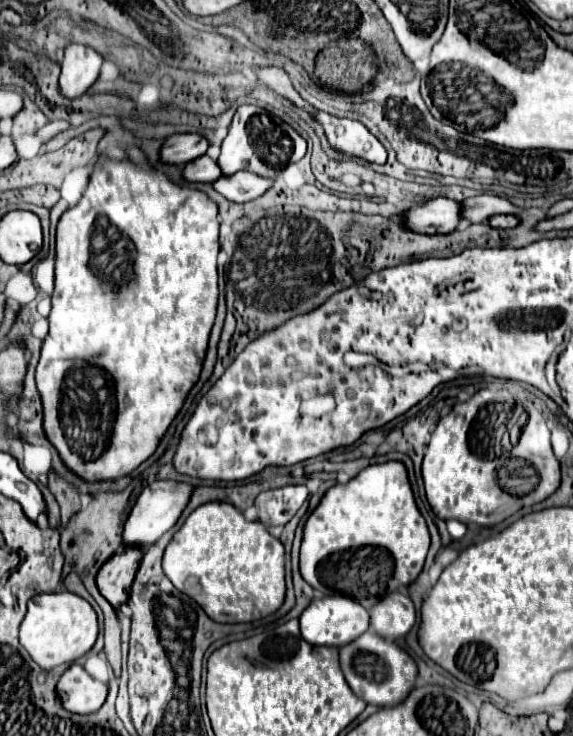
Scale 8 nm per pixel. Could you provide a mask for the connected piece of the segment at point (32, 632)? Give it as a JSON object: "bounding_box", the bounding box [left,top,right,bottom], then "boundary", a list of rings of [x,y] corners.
{"bounding_box":[19,591,97,671],"boundary":[[[69,591],[35,595],[27,605],[27,615],[19,629],[19,643],[27,649],[31,659],[49,671],[63,663],[73,663],[83,657],[97,639],[97,615],[93,607]]]}

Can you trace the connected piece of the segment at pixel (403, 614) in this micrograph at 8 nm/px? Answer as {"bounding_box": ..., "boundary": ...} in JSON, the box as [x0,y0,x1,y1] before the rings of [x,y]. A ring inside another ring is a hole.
{"bounding_box":[369,591,415,641],"boundary":[[[393,591],[393,595],[387,595],[381,599],[381,603],[373,605],[369,615],[373,631],[389,641],[405,637],[407,631],[415,625],[413,601],[399,591]]]}

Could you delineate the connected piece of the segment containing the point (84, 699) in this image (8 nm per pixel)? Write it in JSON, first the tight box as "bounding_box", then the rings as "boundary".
{"bounding_box":[57,663,107,715],"boundary":[[[73,663],[57,683],[57,697],[61,707],[77,715],[97,711],[107,697],[107,685],[93,679],[81,665]]]}

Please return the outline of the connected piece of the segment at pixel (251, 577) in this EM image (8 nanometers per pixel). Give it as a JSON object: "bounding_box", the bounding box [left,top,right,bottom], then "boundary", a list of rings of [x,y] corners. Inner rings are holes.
{"bounding_box":[163,503,285,623],"boundary":[[[205,503],[197,507],[173,535],[163,555],[163,571],[169,581],[185,591],[217,623],[249,623],[275,613],[285,599],[285,549],[263,523],[247,521],[231,503]]]}

